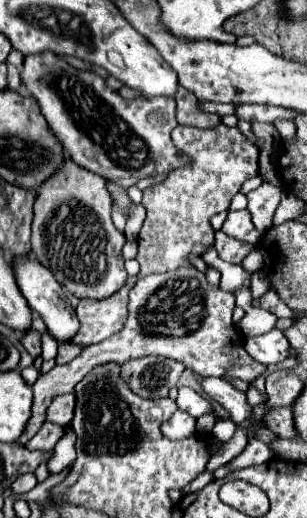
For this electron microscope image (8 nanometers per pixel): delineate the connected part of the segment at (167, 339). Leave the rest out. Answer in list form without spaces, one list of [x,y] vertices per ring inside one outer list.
[[[180,267],[168,273],[148,275],[140,279],[130,291],[128,321],[116,335],[102,343],[84,347],[82,353],[68,365],[56,365],[50,373],[40,375],[40,379],[34,383],[32,419],[28,419],[28,427],[24,429],[24,435],[16,439],[16,445],[26,445],[28,439],[38,433],[46,417],[46,407],[48,403],[52,403],[54,397],[62,393],[72,393],[76,383],[100,363],[126,363],[128,359],[138,359],[142,355],[164,355],[184,363],[200,377],[230,375],[252,383],[258,375],[264,373],[266,367],[262,363],[256,363],[244,351],[242,335],[232,323],[232,309],[234,295],[224,291],[222,287],[210,285],[206,275],[196,267]]]

